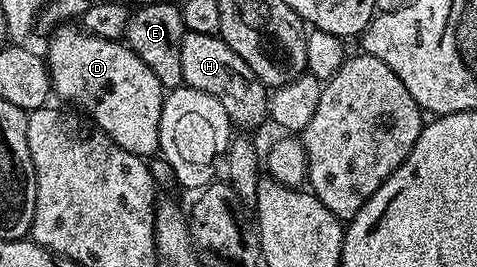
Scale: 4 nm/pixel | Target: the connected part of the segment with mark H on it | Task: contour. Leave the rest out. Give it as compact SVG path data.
M186 32L179 50L179 62L183 65L183 84L217 98L233 126L246 124L249 128L257 128L266 123L270 93L255 70L251 70L251 66L247 66L247 62L243 62L243 58L239 58L239 54L235 54L220 35Z

